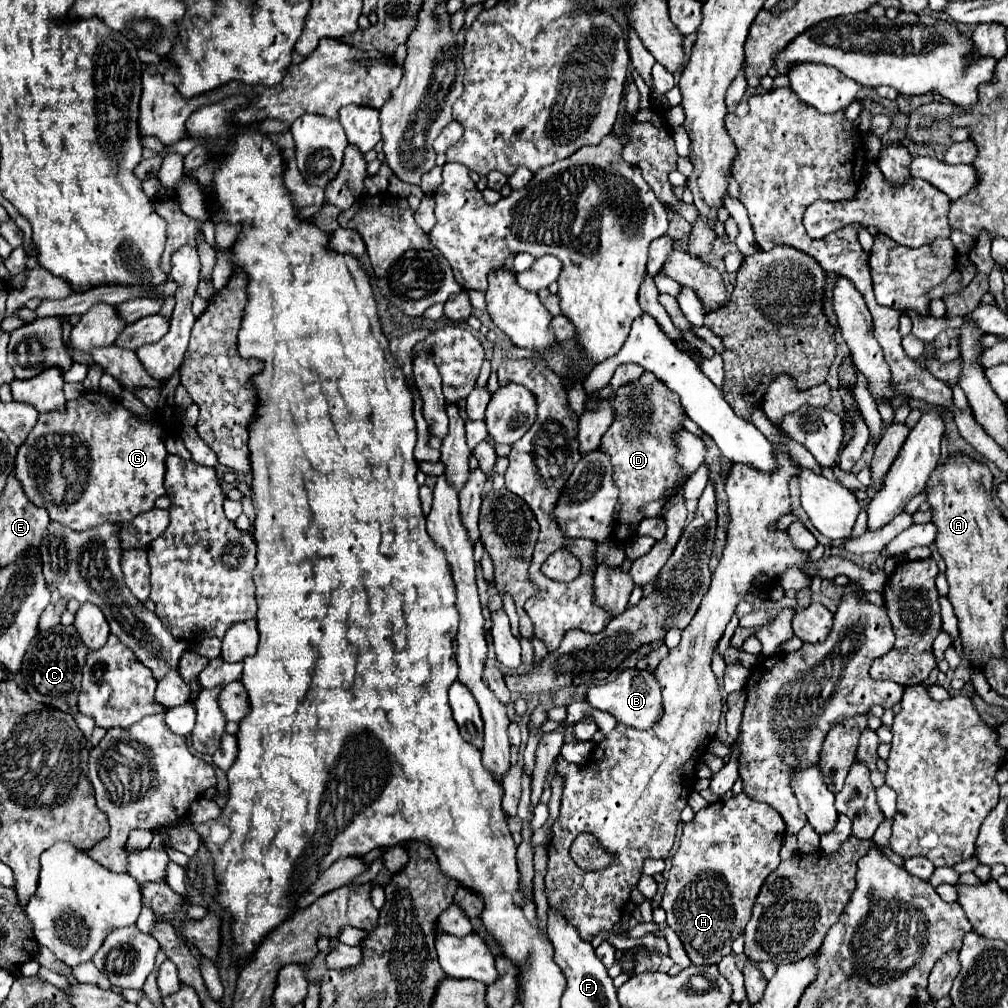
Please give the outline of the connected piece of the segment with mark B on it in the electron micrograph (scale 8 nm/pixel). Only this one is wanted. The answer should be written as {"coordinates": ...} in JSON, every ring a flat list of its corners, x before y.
{"coordinates":[[627,668,623,670,613,682,609,684,601,684,601,686,591,686,587,690,587,702,601,710,601,712,609,712,611,716,615,716,617,722,625,724,625,726,633,726,637,730,647,730,651,728,657,718,661,716,663,708,661,708,661,688,655,682,655,678,651,676,651,672,639,672,635,668]]}

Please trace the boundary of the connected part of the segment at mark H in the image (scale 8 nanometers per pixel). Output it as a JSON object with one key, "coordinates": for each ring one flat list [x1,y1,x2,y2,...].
{"coordinates":[[745,794,719,800,699,810,691,822,683,826,679,850,673,856,667,888,661,900,661,908,667,912,667,924,681,938,691,964,711,966,719,964,723,956,731,954,733,940,743,934,747,920,751,918,753,902,761,890,765,878,779,866,779,850,785,838,785,822,769,804,755,802]]}

